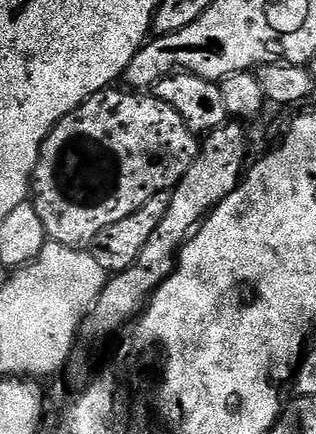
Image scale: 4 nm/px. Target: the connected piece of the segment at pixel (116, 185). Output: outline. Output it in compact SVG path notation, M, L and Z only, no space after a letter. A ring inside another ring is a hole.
M109 87L83 101L40 144L30 200L49 238L67 248L91 246L98 231L155 202L159 193L175 189L200 154L197 134L186 127L170 103L121 89Z

